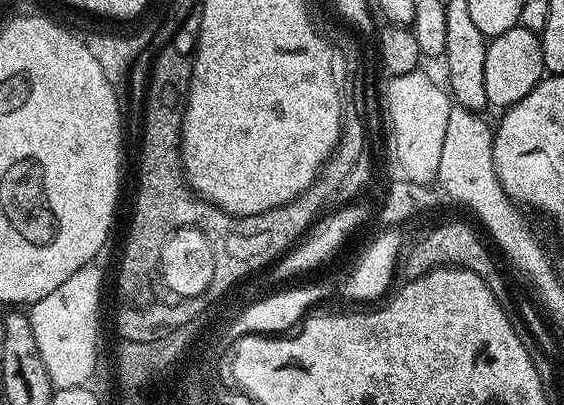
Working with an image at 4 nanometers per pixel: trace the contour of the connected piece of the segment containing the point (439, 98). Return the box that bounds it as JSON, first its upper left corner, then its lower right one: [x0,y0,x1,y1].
[387,70,453,185]

